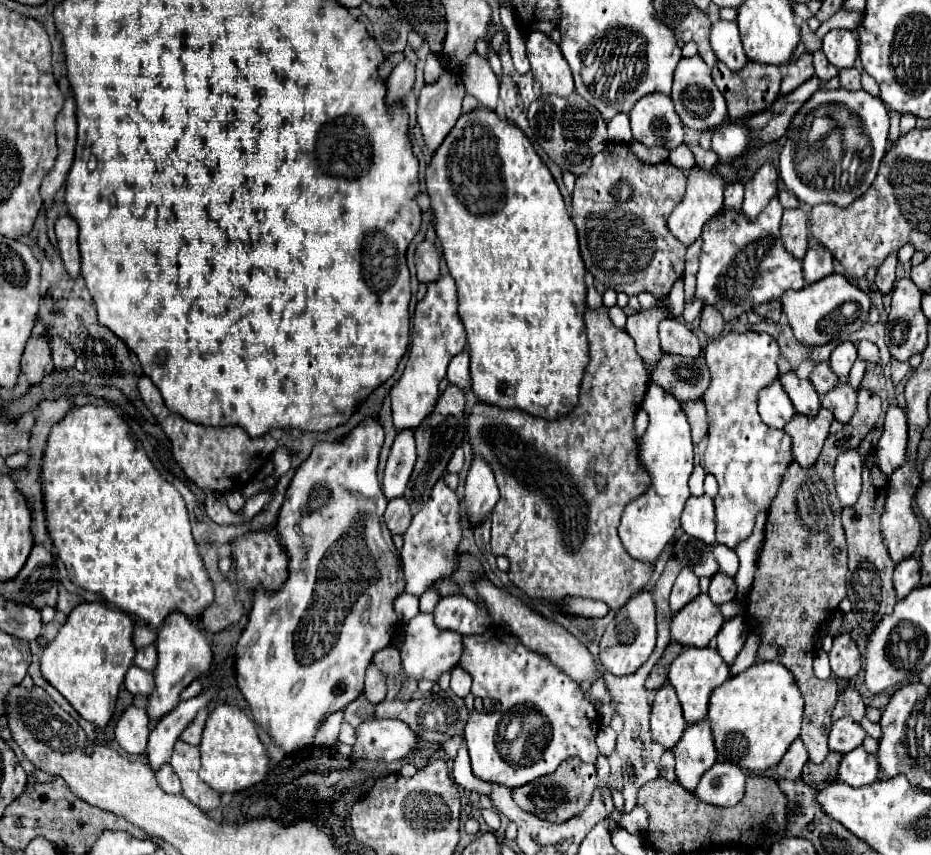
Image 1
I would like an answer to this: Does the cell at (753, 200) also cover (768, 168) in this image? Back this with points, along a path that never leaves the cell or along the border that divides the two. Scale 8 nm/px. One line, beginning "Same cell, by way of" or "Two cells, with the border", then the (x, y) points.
Same cell, by way of (754, 201)

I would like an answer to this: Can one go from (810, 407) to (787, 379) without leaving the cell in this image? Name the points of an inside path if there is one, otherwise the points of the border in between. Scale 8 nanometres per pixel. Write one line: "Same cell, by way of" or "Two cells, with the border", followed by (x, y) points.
Same cell, by way of (800, 395)

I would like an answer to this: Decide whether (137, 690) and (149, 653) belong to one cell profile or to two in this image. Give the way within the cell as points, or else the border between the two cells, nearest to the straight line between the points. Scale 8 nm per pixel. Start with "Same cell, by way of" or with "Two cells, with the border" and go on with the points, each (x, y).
Two cells, with the border (133, 665), (138, 666), (138, 668), (142, 668), (142, 670), (153, 672)

